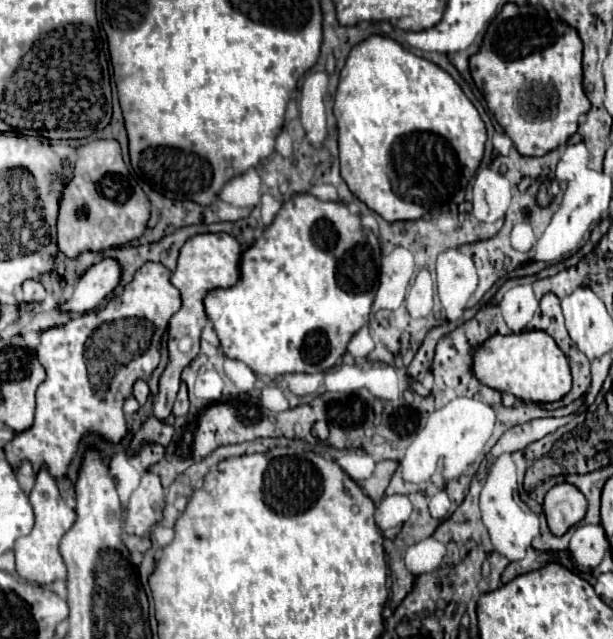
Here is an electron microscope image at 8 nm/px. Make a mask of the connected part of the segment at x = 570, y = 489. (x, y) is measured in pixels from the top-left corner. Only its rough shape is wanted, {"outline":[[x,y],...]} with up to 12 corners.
{"outline":[[570,483],[554,485],[544,515],[564,535],[586,515],[586,497]]}

